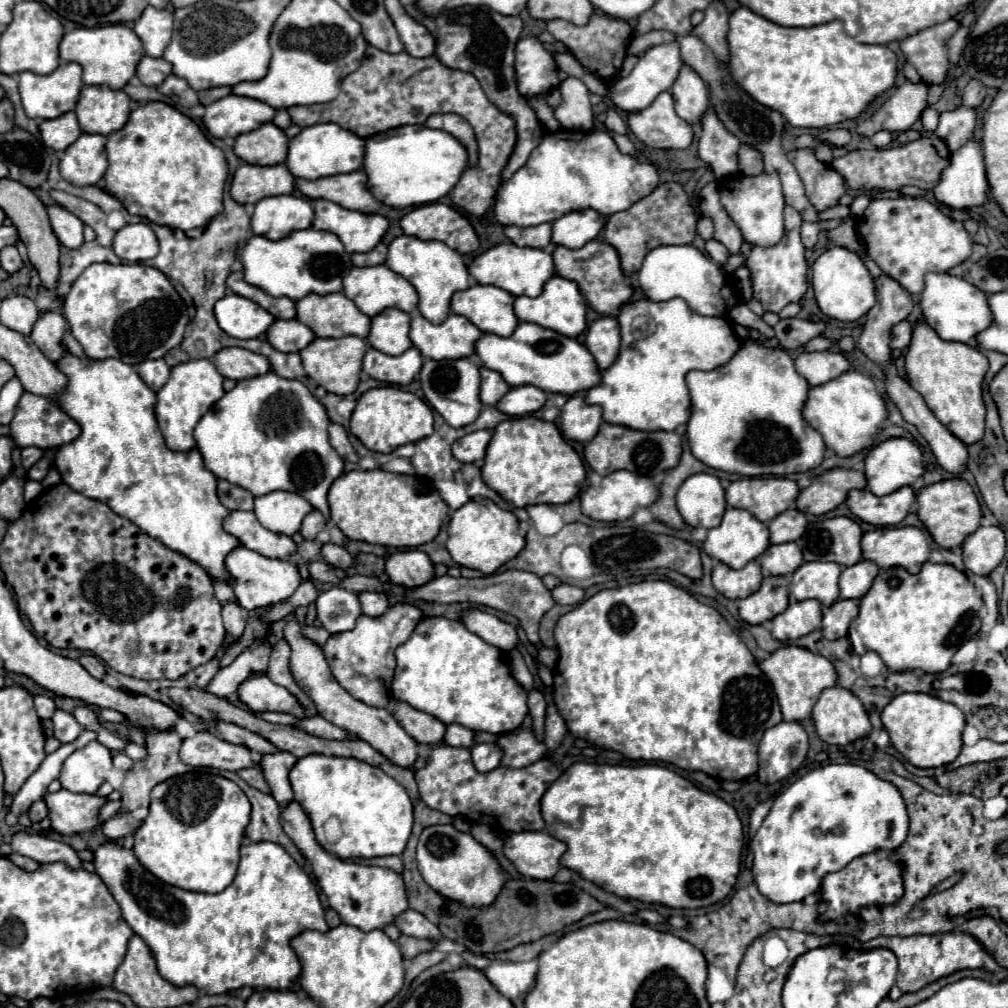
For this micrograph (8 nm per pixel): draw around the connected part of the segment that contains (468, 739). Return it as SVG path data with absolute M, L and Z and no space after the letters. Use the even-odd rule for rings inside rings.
M449 724L443 742L445 742L447 746L455 746L455 748L471 748L471 746L475 744L475 740L473 740L473 730L463 728L463 726L459 726L459 724Z

